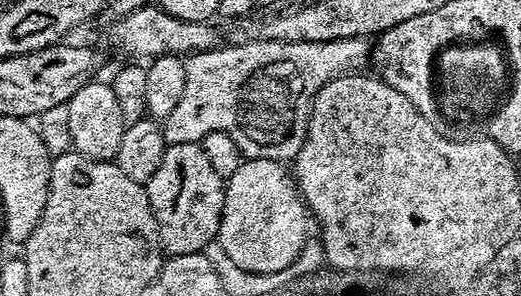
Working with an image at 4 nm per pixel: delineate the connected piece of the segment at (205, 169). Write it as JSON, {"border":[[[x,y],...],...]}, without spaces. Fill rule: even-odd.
{"border":[[[199,143],[176,144],[167,146],[160,168],[156,168],[156,176],[146,186],[146,195],[150,198],[150,207],[158,225],[158,237],[162,239],[162,249],[170,256],[188,256],[201,254],[216,242],[218,230],[222,227],[222,213],[226,203],[227,183],[212,168],[205,149]]]}

